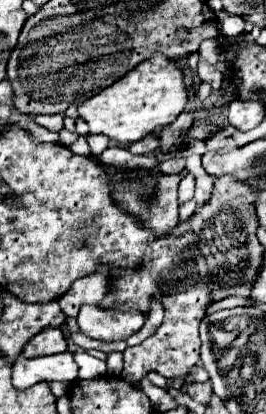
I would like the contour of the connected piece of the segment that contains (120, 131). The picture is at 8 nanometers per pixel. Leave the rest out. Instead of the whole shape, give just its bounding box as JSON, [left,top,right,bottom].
[77,55,187,145]

